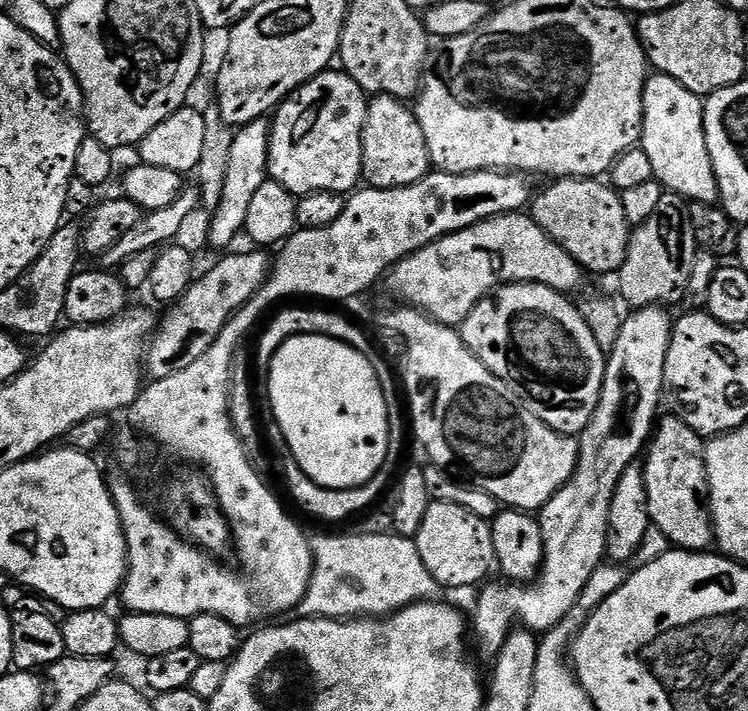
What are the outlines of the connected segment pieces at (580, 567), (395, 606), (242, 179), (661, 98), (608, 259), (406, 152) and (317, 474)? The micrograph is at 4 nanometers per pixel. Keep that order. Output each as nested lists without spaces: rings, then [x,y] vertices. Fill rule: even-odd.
[[[664,306],[638,308],[623,317],[617,342],[614,343],[612,352],[606,356],[600,401],[594,410],[592,421],[578,437],[580,461],[576,463],[576,472],[538,512],[544,539],[544,562],[538,579],[531,586],[512,582],[507,585],[509,588],[499,588],[498,585],[489,583],[479,589],[481,592],[476,600],[476,609],[472,616],[470,612],[470,636],[471,639],[472,636],[476,639],[476,648],[482,655],[488,658],[498,655],[502,650],[502,642],[508,637],[508,633],[513,631],[512,619],[521,620],[524,623],[521,625],[533,634],[543,634],[558,626],[558,622],[562,622],[562,618],[566,618],[566,614],[570,614],[570,610],[578,602],[582,586],[590,582],[590,574],[594,574],[596,567],[605,563],[608,550],[608,515],[618,478],[622,478],[622,474],[641,459],[658,423],[656,411],[660,408],[660,395],[663,397],[666,392],[666,354],[670,350],[674,323],[673,317],[668,317],[668,312],[669,309]]]
[[[364,532],[361,534],[361,536],[320,536],[317,538],[317,540],[313,539],[311,541],[312,545],[312,577],[310,578],[310,586],[306,590],[306,594],[302,598],[302,602],[300,603],[300,607],[298,609],[299,615],[304,618],[319,618],[321,620],[351,620],[353,618],[383,618],[386,616],[391,616],[392,613],[400,611],[401,608],[409,608],[412,604],[419,604],[421,602],[432,602],[437,599],[436,596],[438,594],[441,595],[442,589],[440,587],[440,583],[438,583],[435,578],[430,574],[430,570],[426,570],[426,566],[424,563],[422,563],[422,554],[418,554],[418,546],[416,545],[415,539],[409,538],[407,536],[397,536],[395,534],[387,534],[388,536],[383,536],[382,533],[376,532]]]
[[[261,118],[243,125],[234,135],[234,146],[230,146],[230,166],[226,169],[226,182],[222,186],[222,198],[211,213],[212,225],[208,228],[208,240],[220,250],[233,247],[239,236],[244,232],[246,213],[250,210],[250,202],[254,194],[269,179],[268,175],[268,134],[270,124]],[[229,247],[229,248],[228,248]]]
[[[652,74],[644,83],[642,147],[646,158],[650,158],[653,177],[659,180],[667,191],[683,196],[692,204],[716,204],[719,201],[720,191],[714,174],[714,166],[710,162],[710,150],[706,146],[704,133],[704,100],[695,96],[690,90],[686,90],[682,82],[674,82],[674,78],[669,76]]]
[[[560,178],[530,204],[530,215],[540,229],[566,254],[573,256],[585,273],[619,273],[628,256],[630,225],[622,210],[620,193],[596,178]]]
[[[373,95],[362,134],[363,183],[369,188],[405,188],[430,171],[428,147],[415,111],[395,96]]]
[[[295,336],[284,343],[274,354],[271,366],[266,370],[268,376],[268,400],[272,403],[272,416],[276,419],[276,424],[280,427],[280,432],[284,435],[284,440],[288,443],[291,459],[298,462],[298,466],[316,484],[323,488],[361,488],[363,484],[371,484],[377,479],[380,467],[388,464],[388,441],[390,433],[388,431],[388,411],[386,410],[386,398],[382,394],[382,386],[378,382],[378,374],[374,374],[374,366],[358,350],[354,350],[350,345],[343,344],[340,340],[335,340],[329,336]]]

